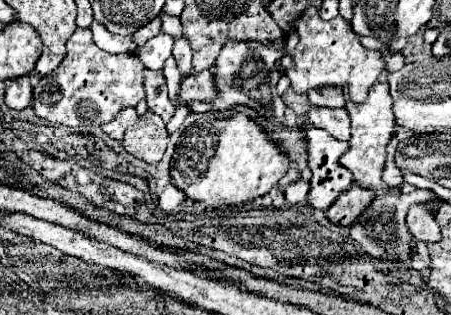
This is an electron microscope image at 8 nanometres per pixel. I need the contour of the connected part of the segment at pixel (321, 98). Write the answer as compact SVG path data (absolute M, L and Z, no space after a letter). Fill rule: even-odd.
M312 89L308 93L308 99L312 105L324 105L324 107L344 107L344 95L342 89Z

